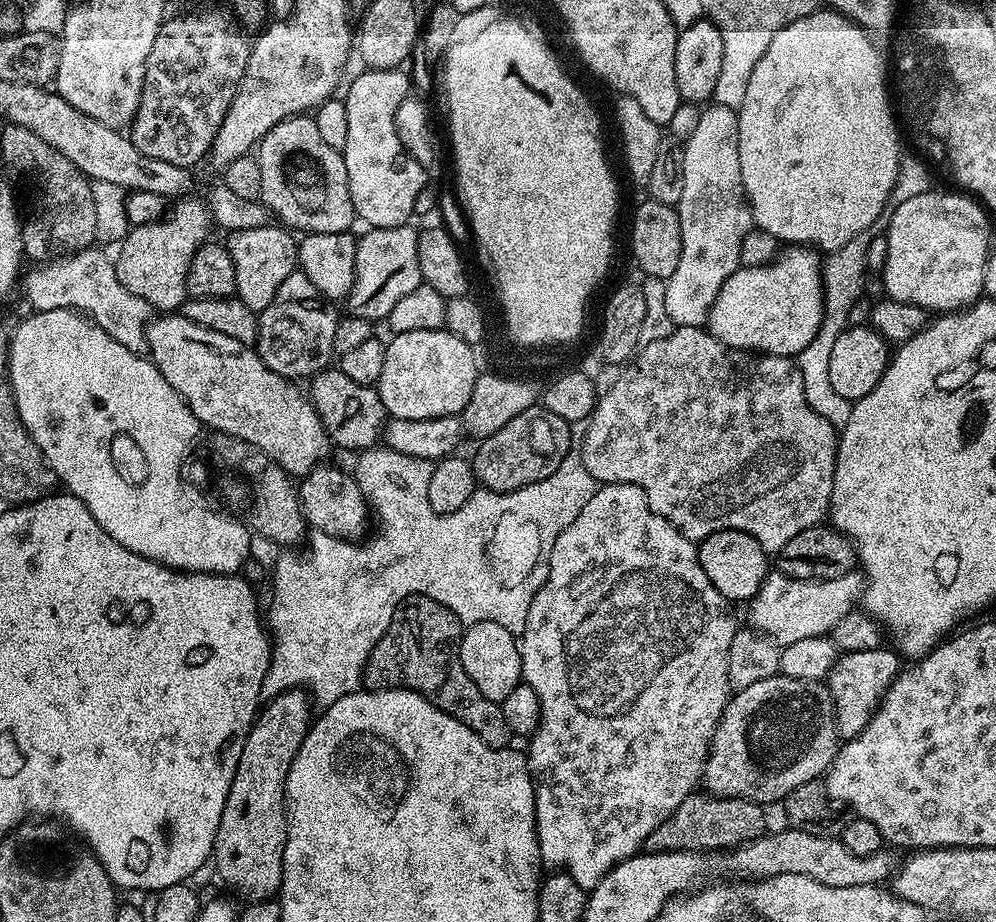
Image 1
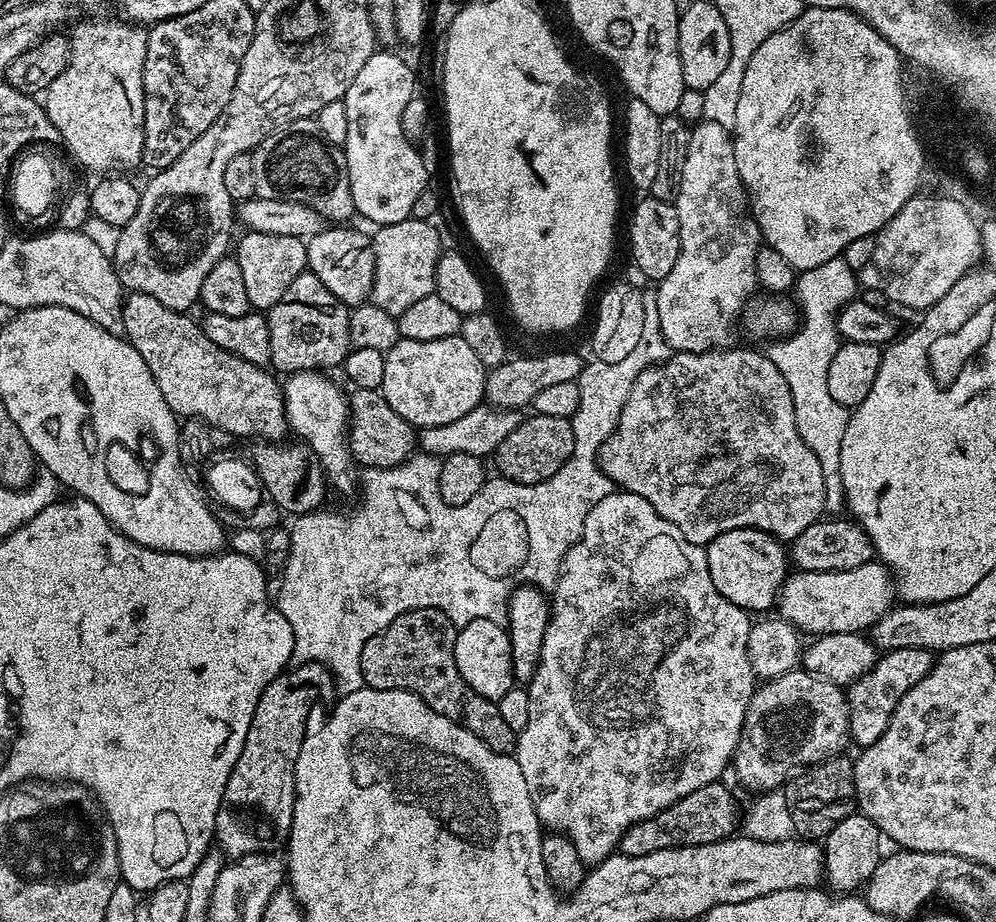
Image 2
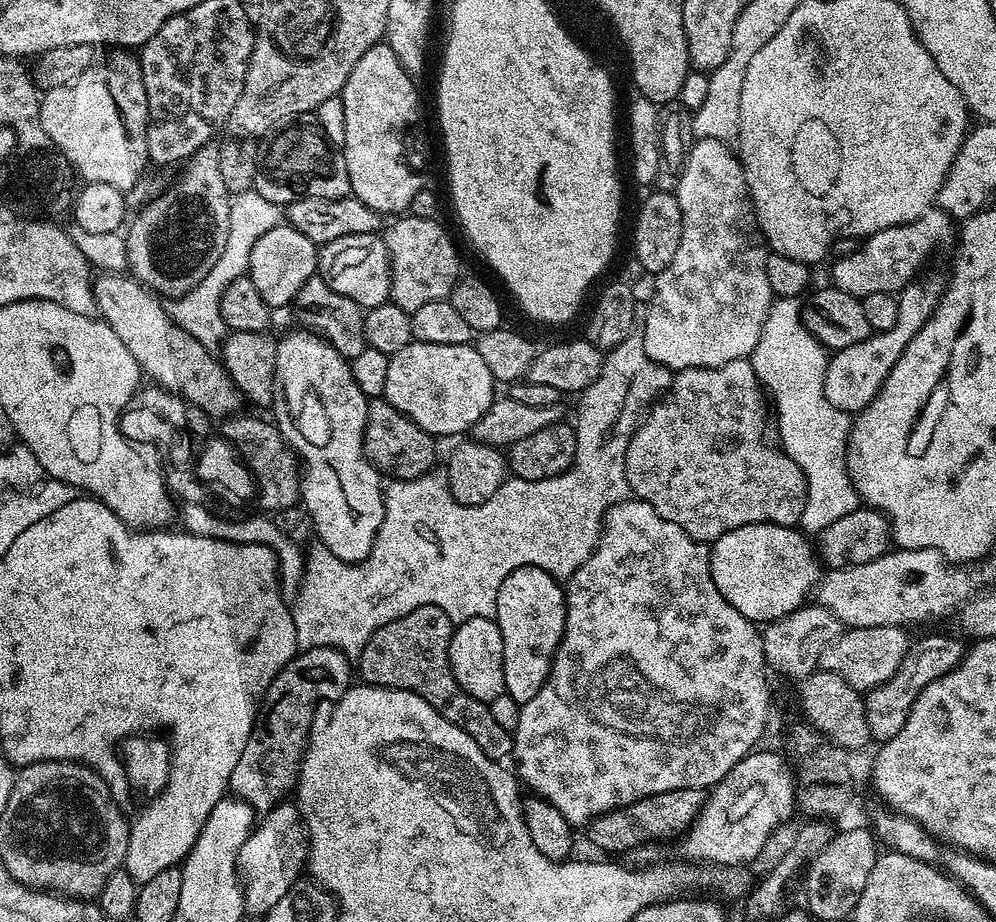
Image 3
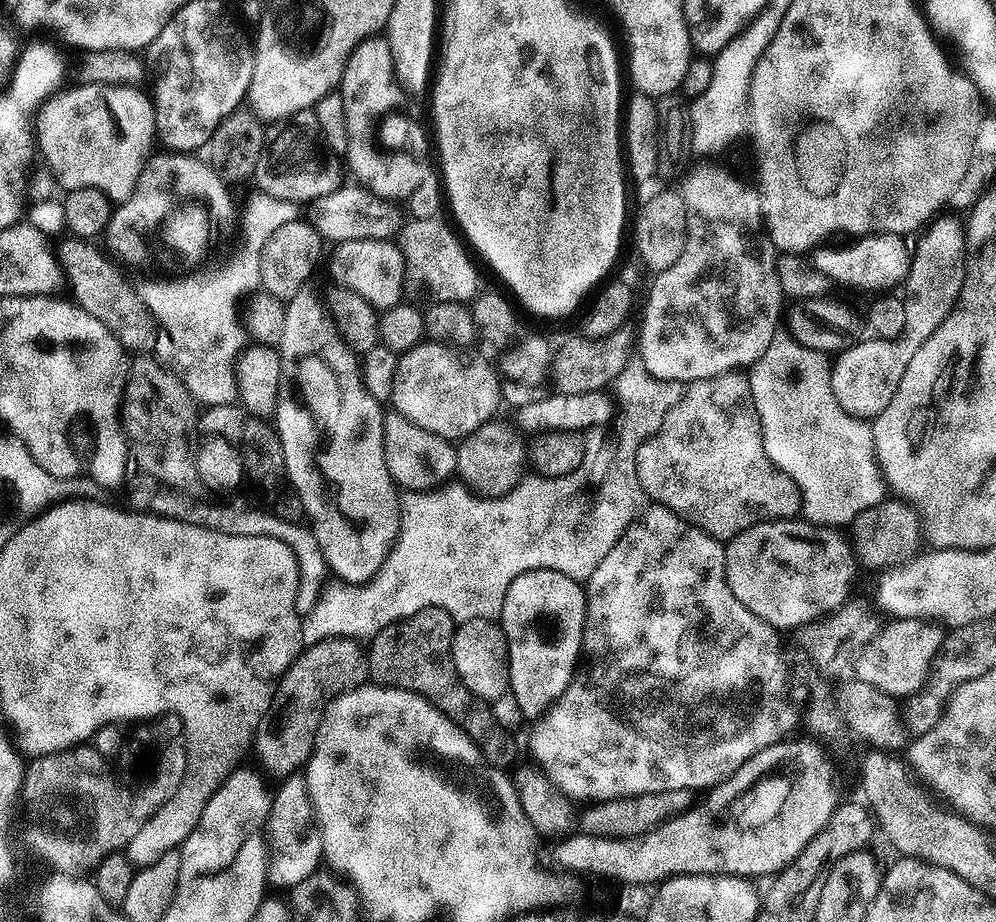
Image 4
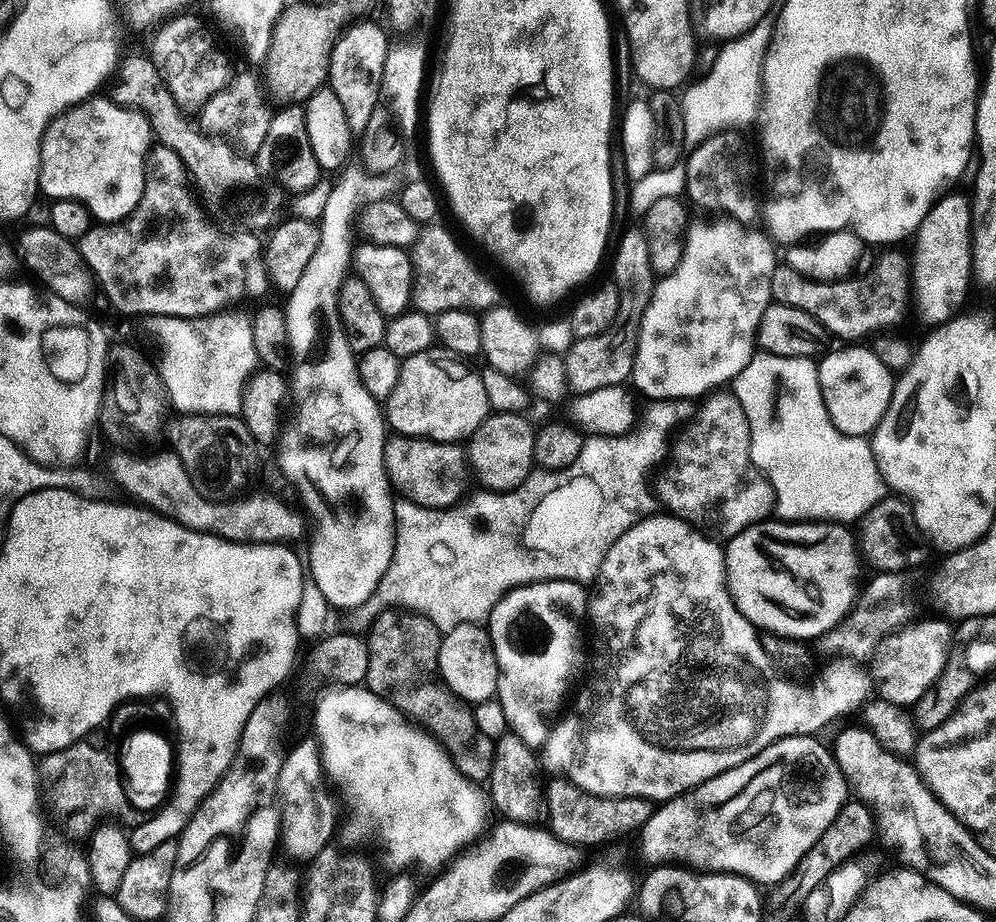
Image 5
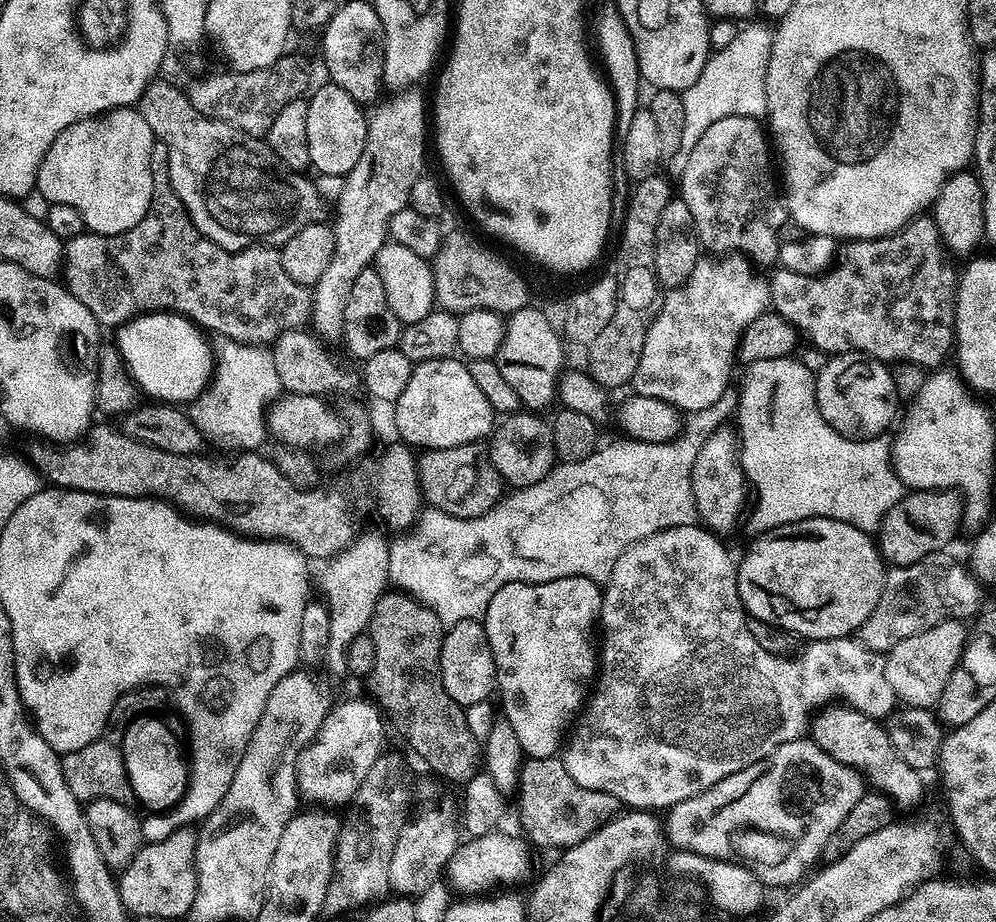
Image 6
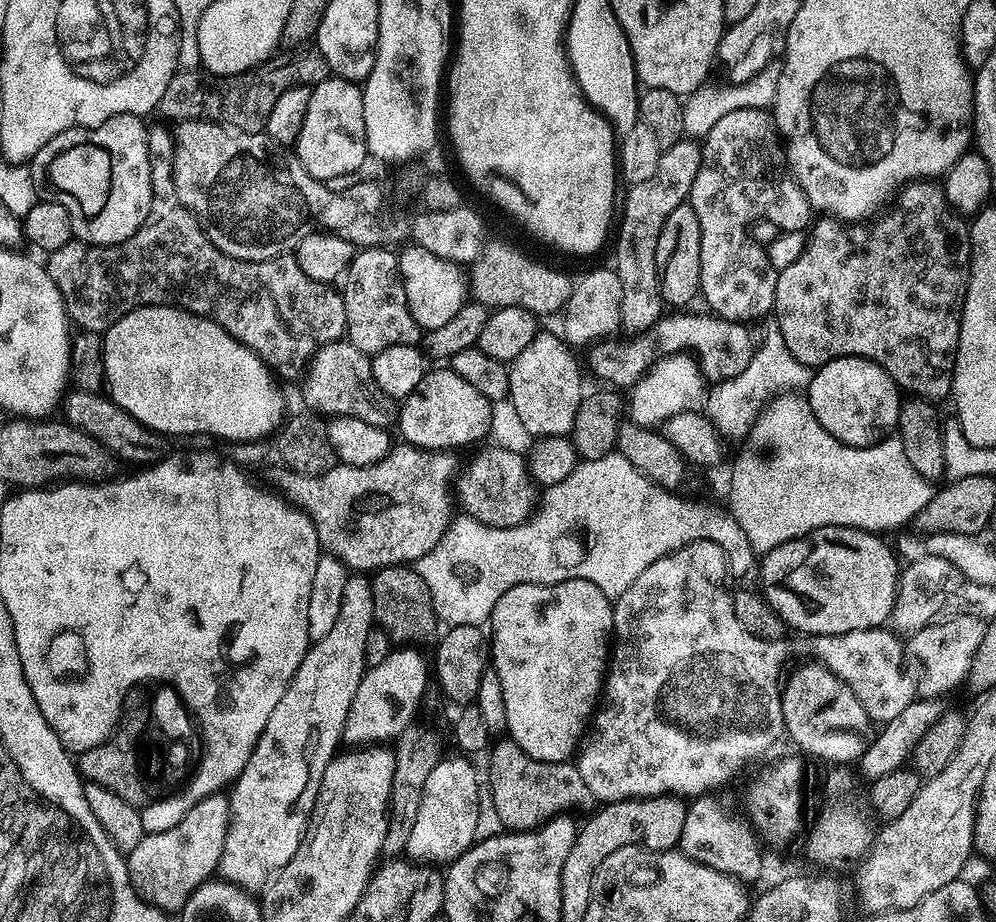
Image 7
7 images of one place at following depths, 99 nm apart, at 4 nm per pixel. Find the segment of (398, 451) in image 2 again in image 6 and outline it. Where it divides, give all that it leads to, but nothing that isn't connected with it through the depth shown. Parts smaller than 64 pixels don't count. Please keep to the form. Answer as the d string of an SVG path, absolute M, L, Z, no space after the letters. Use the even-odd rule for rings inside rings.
M483 443L463 444L453 448L430 448L419 457L420 489L433 509L454 518L473 520L486 514L502 499L506 485L494 470L488 449Z

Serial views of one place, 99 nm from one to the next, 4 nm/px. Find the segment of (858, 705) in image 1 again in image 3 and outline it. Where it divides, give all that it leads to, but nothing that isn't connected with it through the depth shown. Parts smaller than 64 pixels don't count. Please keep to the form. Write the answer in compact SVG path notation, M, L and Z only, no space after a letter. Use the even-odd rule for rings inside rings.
M959 635L956 636L946 636L938 644L929 644L926 640L920 640L916 644L915 641L909 647L906 658L902 658L902 666L898 666L895 674L876 688L871 688L864 696L868 735L873 741L883 742L894 738L894 734L898 734L898 730L906 726L906 718L918 694L922 694L922 690L926 690L930 682L942 678L942 674L948 674L964 659L966 644L963 642L965 641Z

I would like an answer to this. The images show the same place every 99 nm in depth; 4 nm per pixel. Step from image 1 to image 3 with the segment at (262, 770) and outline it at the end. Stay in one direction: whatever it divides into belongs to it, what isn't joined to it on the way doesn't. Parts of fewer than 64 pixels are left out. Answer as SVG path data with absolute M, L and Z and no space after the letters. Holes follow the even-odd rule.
M306 648L293 656L266 690L242 758L238 758L238 766L234 766L234 774L228 779L231 795L245 800L258 814L281 803L299 781L300 763L308 749L308 737L314 731L316 700L335 702L353 684L353 661L339 648Z

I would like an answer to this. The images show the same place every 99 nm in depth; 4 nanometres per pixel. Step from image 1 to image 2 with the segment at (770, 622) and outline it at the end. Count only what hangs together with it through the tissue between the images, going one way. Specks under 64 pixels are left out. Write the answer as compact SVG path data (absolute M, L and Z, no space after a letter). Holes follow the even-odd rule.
M873 562L841 572L793 571L780 588L778 612L801 633L812 632L813 637L818 637L835 632L863 633L871 629L872 624L893 604L892 573L884 564Z

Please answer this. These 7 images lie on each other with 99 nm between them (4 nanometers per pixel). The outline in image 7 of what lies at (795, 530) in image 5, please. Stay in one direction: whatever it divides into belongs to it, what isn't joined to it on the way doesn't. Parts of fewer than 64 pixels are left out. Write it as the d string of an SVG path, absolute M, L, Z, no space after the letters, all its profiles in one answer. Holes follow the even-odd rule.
M826 526L814 530L810 534L800 536L797 540L790 542L782 542L782 546L778 546L774 550L763 553L761 562L758 564L758 572L760 568L760 585L759 591L762 593L764 601L784 619L785 625L789 629L797 628L798 631L804 632L808 636L829 636L830 634L846 634L854 630L866 630L867 628L883 628L889 623L892 607L894 606L894 598L896 597L896 584L900 581L902 571L901 565L896 565L897 553L888 549L887 539L881 538L874 532L863 532L857 528L843 528L842 526Z

